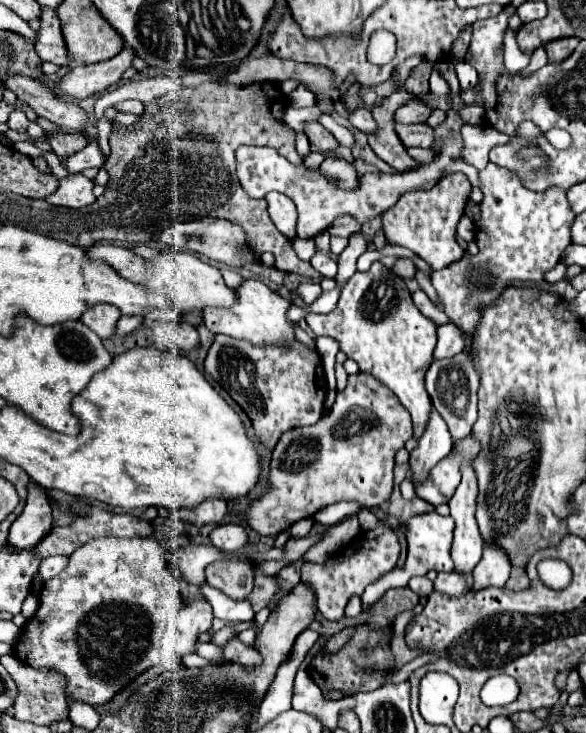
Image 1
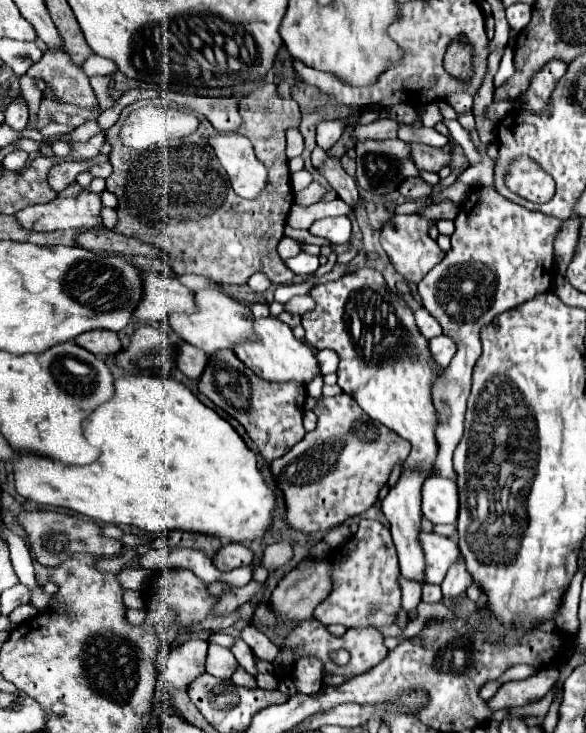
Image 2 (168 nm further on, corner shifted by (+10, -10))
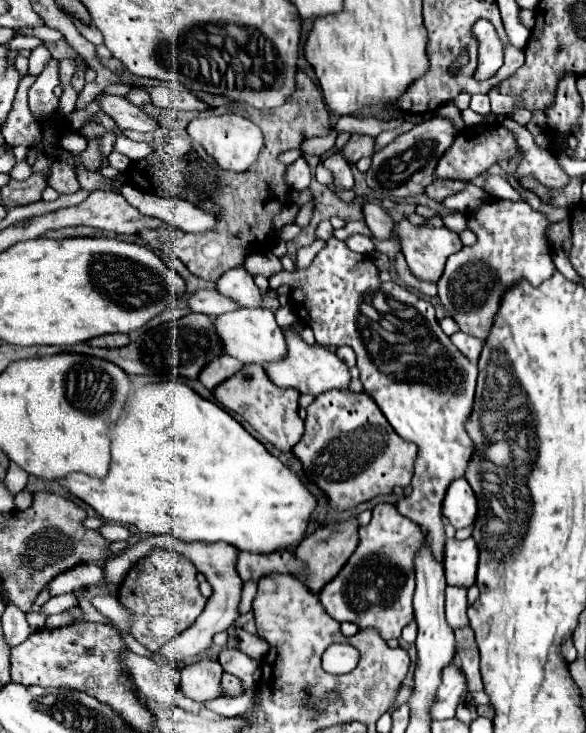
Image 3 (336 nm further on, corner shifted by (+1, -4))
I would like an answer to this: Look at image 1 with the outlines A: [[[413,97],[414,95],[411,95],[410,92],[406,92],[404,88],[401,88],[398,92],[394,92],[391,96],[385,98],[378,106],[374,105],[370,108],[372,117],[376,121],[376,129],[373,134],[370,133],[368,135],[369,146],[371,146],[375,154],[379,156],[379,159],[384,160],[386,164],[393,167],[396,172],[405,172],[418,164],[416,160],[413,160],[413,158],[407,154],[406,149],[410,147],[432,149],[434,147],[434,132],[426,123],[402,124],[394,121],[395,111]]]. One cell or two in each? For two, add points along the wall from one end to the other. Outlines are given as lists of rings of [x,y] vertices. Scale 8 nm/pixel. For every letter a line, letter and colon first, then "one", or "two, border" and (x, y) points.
A: two, border (394, 121), (394, 132), (406, 148)

